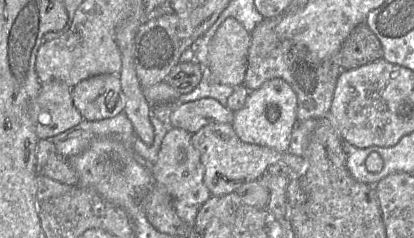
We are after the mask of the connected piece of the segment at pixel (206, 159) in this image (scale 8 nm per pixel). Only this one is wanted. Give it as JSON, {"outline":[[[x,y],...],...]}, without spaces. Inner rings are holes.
{"outline":[[[210,123],[191,135],[191,143],[200,154],[200,161],[204,168],[204,183],[213,196],[224,196],[241,185],[258,180],[265,174],[267,168],[278,161],[288,165],[292,176],[302,177],[309,168],[308,159],[304,156],[279,152],[275,149],[243,142],[229,123]]]}

